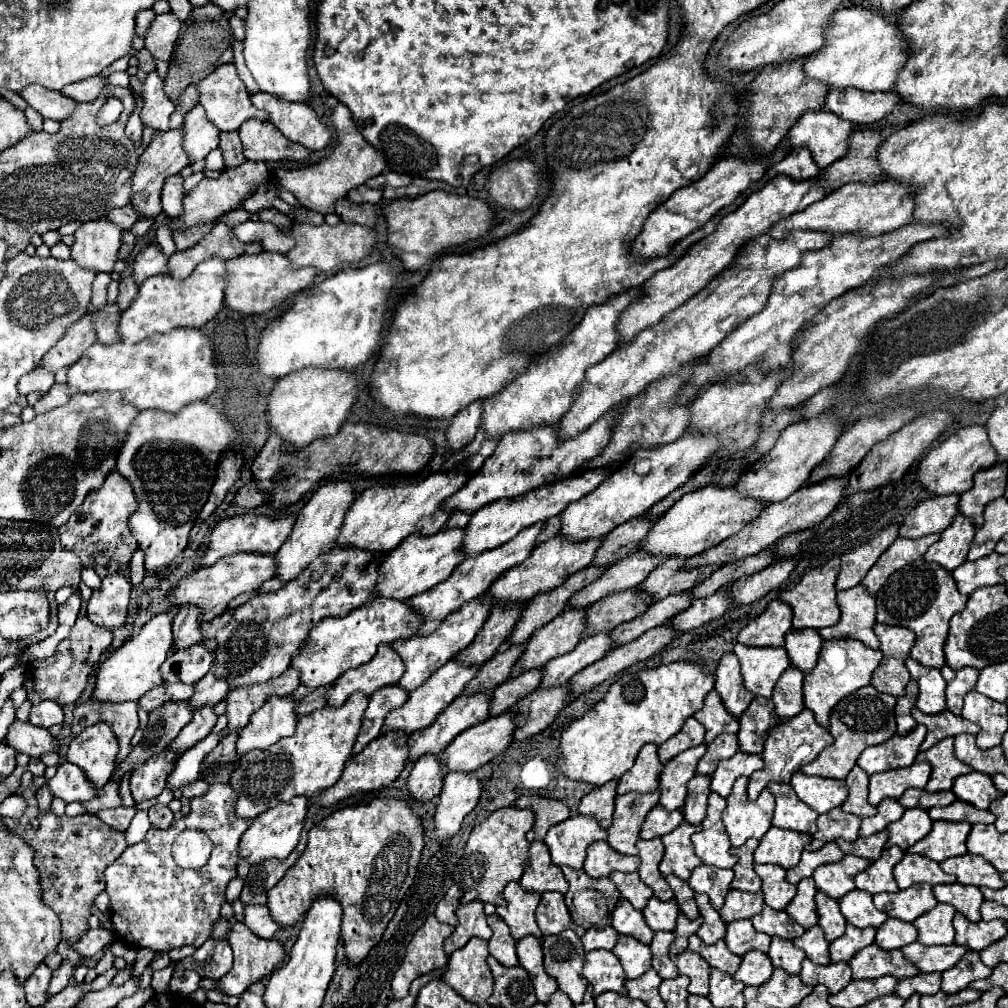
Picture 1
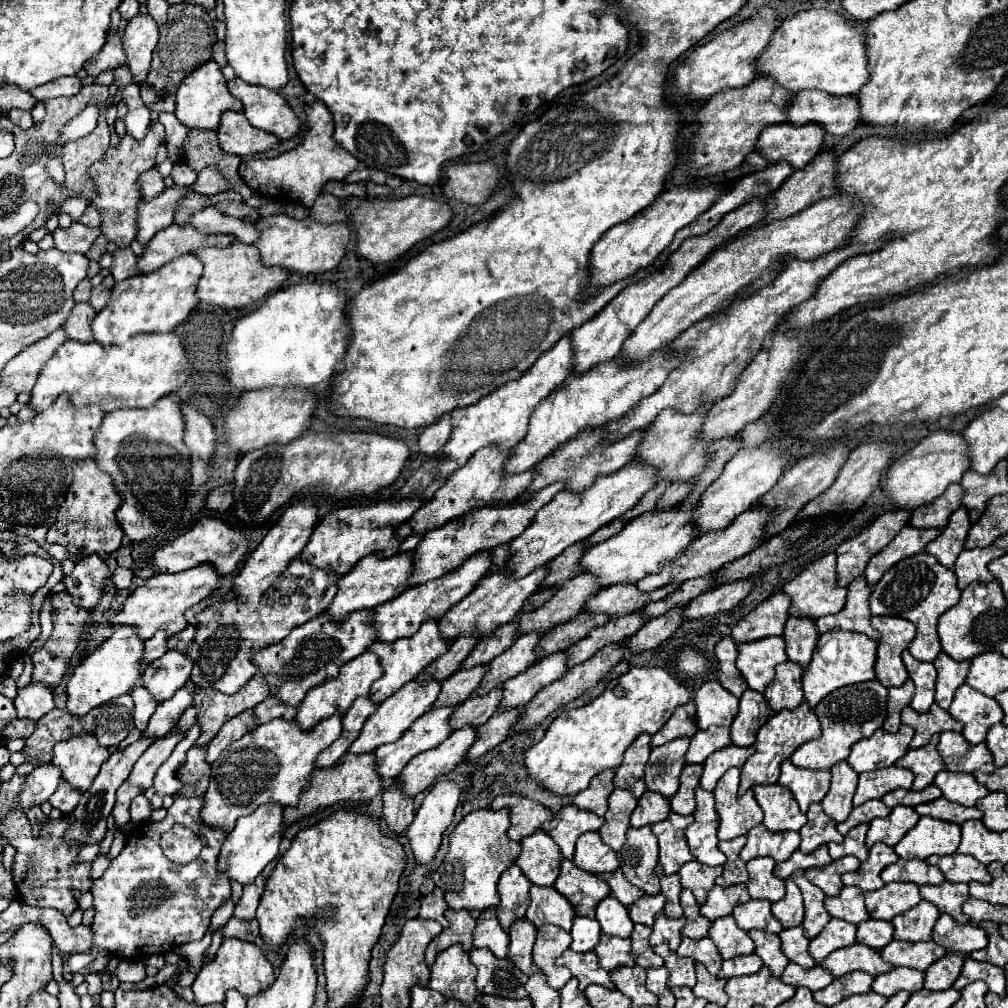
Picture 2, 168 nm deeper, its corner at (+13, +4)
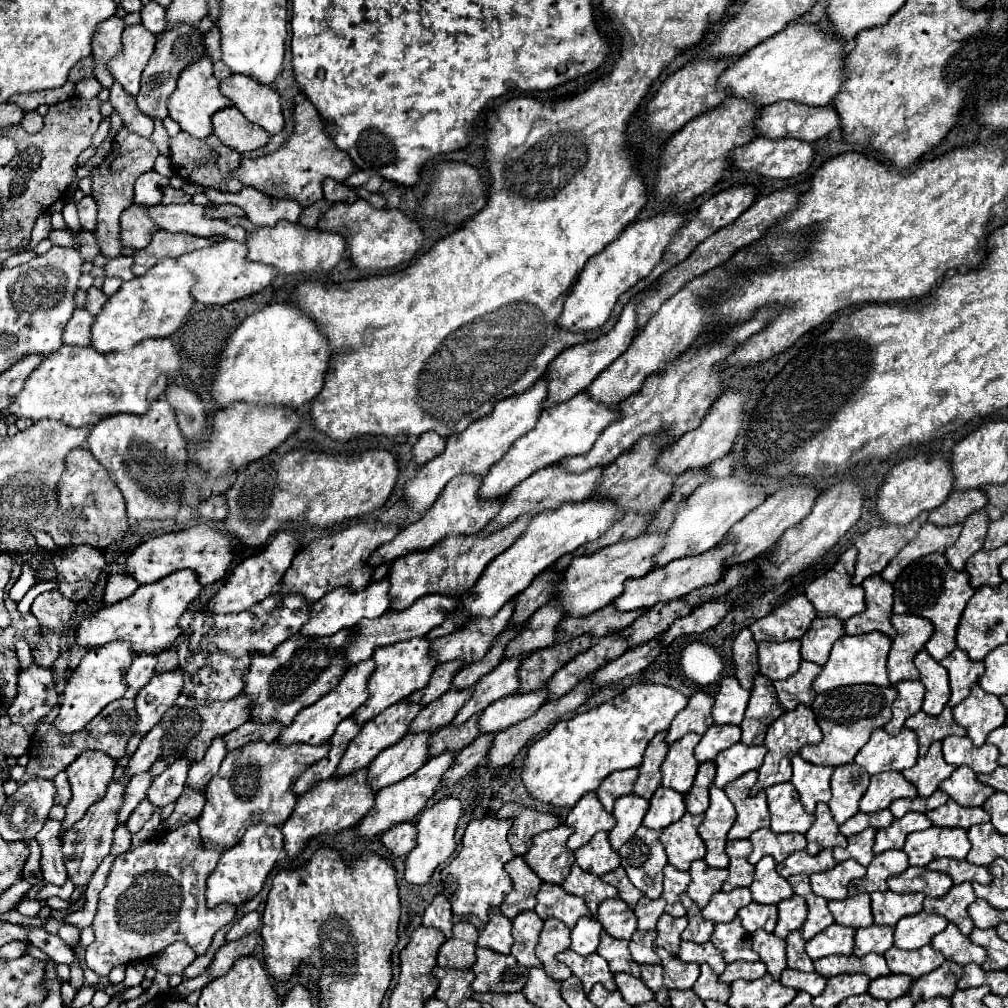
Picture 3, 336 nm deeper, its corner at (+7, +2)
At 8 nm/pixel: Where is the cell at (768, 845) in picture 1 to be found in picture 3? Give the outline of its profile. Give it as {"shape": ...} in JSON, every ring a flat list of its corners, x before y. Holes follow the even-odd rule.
{"shape":[[769,828,757,830,749,840,753,844,753,852,749,856,751,864,757,864,763,856,773,856,775,862,781,862,789,854,805,850,807,846,803,834,775,834]]}

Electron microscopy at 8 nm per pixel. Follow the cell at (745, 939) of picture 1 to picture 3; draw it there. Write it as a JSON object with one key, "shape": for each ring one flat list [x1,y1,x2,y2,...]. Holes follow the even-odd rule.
{"shape":[[735,918,729,924,715,924,715,932,711,938,713,946,723,954,725,962,757,962,757,954,751,950,751,936,743,930,741,920]]}

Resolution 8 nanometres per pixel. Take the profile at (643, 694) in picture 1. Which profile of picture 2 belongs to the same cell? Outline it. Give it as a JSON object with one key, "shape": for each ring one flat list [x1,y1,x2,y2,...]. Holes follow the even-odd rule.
{"shape":[[631,668,613,678,605,692,583,708,561,712,547,728,541,742,529,748,525,766,531,778,555,794,571,794,585,790,593,776,603,770,617,768,623,762,627,746,643,732,655,734,671,718,677,706,691,700,691,690,677,682,663,668]]}

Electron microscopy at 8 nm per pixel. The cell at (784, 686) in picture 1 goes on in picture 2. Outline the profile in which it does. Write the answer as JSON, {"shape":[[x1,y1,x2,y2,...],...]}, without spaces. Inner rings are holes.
{"shape":[[791,660,781,662,775,668,775,678,763,692,767,698,769,706,779,712,779,710,793,710,803,702,803,692,801,692,801,672,803,668]]}

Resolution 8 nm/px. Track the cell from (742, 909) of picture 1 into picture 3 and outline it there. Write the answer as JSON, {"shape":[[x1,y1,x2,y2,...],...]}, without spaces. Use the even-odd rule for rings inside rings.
{"shape":[[735,888,731,892,719,890,719,892,715,892,711,896,709,904,701,912,703,912,703,918,707,918,707,920,711,920,715,924,731,922,737,916,739,908,747,906,751,900,753,898,751,898,749,888]]}

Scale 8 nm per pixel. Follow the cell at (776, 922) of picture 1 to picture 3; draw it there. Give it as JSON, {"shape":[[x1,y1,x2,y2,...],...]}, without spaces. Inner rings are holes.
{"shape":[[751,902,749,906,739,910,739,918,743,922,743,928,751,934,755,930,767,930,773,932,775,922,777,922,777,906,769,906,769,904,757,904]]}

